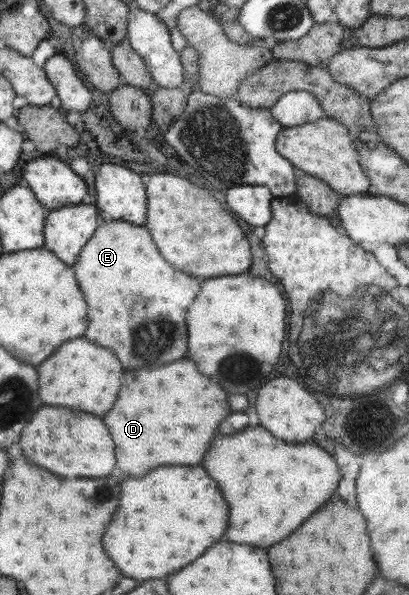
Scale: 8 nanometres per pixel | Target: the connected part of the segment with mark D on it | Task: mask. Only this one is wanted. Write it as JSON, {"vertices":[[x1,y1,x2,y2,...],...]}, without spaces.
{"vertices":[[179,359,159,369,127,371,123,375,117,401,103,415,103,423,115,441,117,467,129,477,143,477,159,465,197,465,203,459,219,421,223,421,229,413,225,391,219,389,219,385,215,385,209,377,201,375,193,361]]}

